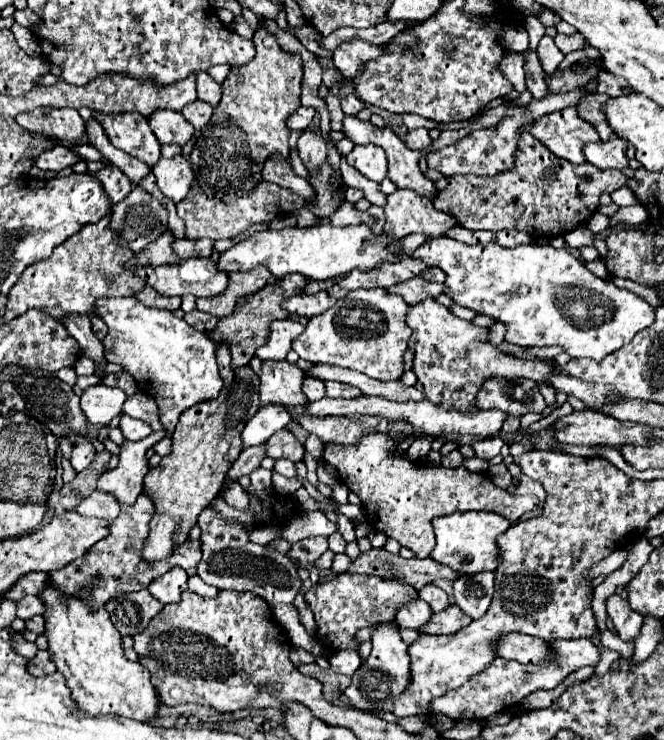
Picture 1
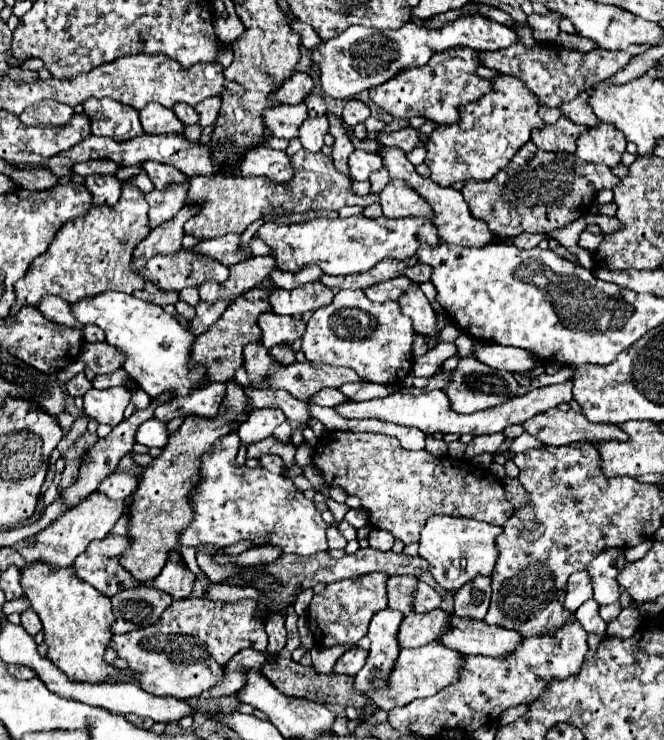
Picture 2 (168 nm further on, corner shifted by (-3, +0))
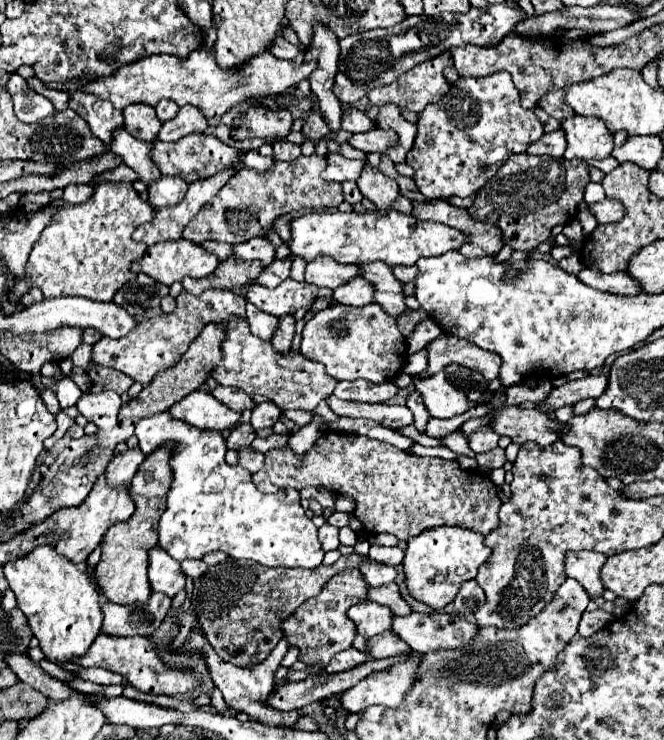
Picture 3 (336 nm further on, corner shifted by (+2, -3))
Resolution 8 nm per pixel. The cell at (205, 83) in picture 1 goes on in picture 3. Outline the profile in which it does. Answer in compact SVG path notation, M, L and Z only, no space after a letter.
M182 106L178 110L178 114L170 120L166 120L156 136L156 140L162 140L162 142L176 142L188 134L194 134L194 132L204 132L208 128L208 122L206 118L202 116L202 110L196 108L196 106Z

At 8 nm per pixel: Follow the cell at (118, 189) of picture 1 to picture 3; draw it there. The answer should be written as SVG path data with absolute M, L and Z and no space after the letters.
M70 184L62 192L62 200L66 204L82 204L92 196L92 186L90 184Z

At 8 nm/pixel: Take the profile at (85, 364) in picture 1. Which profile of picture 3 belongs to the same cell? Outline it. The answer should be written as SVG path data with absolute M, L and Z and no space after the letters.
M210 288L204 290L200 296L194 296L190 292L180 292L176 298L176 310L170 314L160 314L154 318L142 318L136 328L132 328L122 338L106 338L102 336L94 348L92 348L92 364L108 366L118 372L124 372L132 376L142 386L148 386L152 378L174 366L184 350L196 340L196 336L202 332L202 328L210 322L218 324L226 338L224 338L224 358L222 362L210 372L210 376L220 386L232 386L240 388L250 396L262 394L276 402L282 410L314 410L320 400L328 398L334 392L336 380L330 380L326 376L320 362L304 358L300 352L286 352L280 354L274 350L272 342L264 342L262 338L254 336L248 328L246 316L244 316L246 300L232 292L232 290L220 290Z

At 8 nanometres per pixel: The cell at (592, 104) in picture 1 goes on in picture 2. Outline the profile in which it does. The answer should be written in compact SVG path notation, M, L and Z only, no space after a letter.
M579 93L579 97L575 97L573 101L563 103L561 111L577 125L585 125L585 127L597 127L599 125L599 119L595 117L595 113L589 105L589 93Z

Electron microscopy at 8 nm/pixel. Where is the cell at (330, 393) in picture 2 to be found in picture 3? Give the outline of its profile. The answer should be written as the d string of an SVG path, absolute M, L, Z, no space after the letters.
M336 396L326 398L330 408L338 416L348 418L368 418L374 422L384 424L386 428L398 430L404 426L414 424L414 416L406 406L390 406L390 404L356 404L356 402L342 402Z

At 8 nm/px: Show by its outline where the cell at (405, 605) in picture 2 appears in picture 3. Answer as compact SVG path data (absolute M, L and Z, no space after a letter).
M362 562L358 566L358 570L362 572L364 580L368 586L382 586L382 584L390 584L394 582L396 578L396 570L392 566L386 566L386 564L376 564L376 562Z

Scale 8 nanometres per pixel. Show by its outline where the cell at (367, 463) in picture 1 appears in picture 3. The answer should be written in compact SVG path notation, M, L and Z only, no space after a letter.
M322 432L314 446L298 456L288 446L274 448L266 452L266 464L260 472L252 474L252 482L260 492L278 492L282 488L302 490L306 486L324 486L336 494L348 494L356 500L354 516L364 524L368 532L388 532L394 534L398 540L408 540L418 536L420 532L436 526L460 526L468 528L478 534L488 534L494 530L498 522L498 488L492 484L490 476L478 470L460 470L458 462L442 460L442 458L428 458L428 456L414 456L408 452L398 450L392 444L372 440L366 436L356 434L338 434L338 432Z

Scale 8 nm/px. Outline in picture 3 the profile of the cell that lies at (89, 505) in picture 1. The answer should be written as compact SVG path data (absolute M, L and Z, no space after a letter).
M138 446L128 448L122 454L116 454L106 468L108 484L112 484L112 486L118 486L118 484L130 486L130 482L132 482L134 474L138 472L138 466L142 464L142 460L144 460L144 456L142 456L142 450Z

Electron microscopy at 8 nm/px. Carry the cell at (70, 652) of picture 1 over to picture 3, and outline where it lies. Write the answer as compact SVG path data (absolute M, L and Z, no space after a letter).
M38 546L26 556L6 562L4 566L10 590L16 594L18 608L28 618L28 626L40 640L40 648L50 662L68 662L72 656L88 652L100 632L102 610L100 592L82 568L62 558L54 548Z

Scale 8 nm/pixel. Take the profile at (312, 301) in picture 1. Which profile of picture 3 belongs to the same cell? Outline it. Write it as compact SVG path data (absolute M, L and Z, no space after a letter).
M288 278L284 280L284 284L276 286L274 290L252 282L246 288L244 298L256 308L260 308L262 312L280 318L286 314L294 314L298 308L310 306L316 298L316 292L318 288L314 284L306 284L306 282L300 284Z

